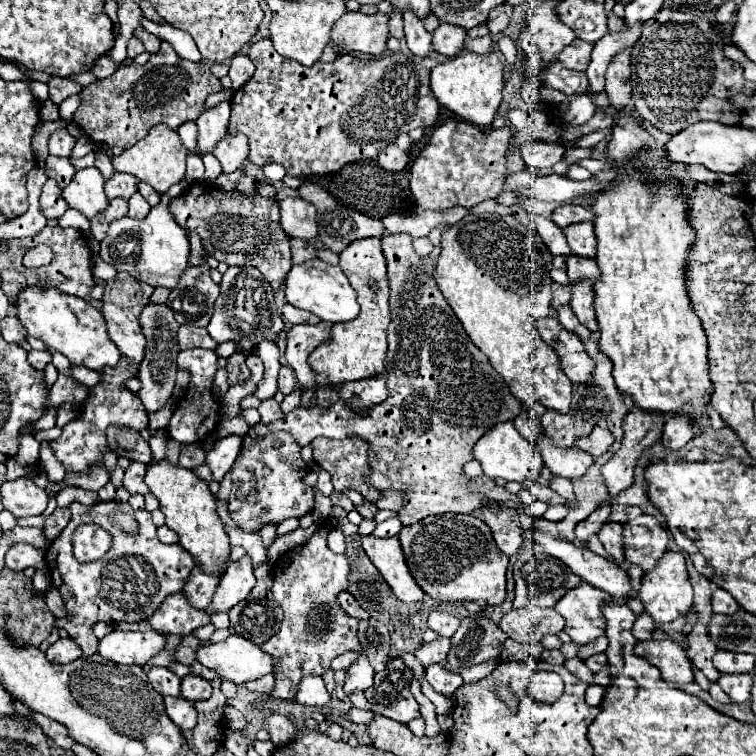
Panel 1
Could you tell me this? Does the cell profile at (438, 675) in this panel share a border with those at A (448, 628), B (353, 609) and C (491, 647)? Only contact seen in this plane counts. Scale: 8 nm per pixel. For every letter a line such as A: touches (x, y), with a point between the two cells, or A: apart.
A: apart
B: apart
C: touches (449, 670)

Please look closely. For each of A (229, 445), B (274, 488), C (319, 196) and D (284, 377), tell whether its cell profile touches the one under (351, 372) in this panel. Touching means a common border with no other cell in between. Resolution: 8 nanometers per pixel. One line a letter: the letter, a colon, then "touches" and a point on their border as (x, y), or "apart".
A: apart
B: apart
C: touches (356, 241)
D: apart

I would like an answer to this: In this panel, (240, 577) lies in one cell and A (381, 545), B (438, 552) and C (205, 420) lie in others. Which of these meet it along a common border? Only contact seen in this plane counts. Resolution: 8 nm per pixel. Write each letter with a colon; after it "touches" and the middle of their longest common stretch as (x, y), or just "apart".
A: apart
B: apart
C: apart

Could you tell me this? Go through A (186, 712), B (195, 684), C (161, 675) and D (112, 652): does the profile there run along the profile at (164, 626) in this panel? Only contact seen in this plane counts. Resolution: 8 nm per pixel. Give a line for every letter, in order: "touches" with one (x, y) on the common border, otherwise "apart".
A: apart
B: apart
C: apart
D: touches (155, 630)

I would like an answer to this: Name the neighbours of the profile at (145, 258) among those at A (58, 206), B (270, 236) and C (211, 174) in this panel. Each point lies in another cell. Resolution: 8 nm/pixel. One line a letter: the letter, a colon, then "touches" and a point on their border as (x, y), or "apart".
A: apart
B: touches (174, 219)
C: apart

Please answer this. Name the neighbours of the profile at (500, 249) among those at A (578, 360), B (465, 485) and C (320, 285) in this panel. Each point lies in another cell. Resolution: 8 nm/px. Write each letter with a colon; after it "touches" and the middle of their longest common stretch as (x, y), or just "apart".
A: touches (552, 349)
B: touches (469, 336)
C: apart

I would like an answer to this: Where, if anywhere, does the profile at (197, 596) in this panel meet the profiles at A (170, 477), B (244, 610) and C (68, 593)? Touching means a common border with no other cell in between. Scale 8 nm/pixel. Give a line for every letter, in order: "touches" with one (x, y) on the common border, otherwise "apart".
A: touches (207, 573)
B: apart
C: touches (187, 578)

